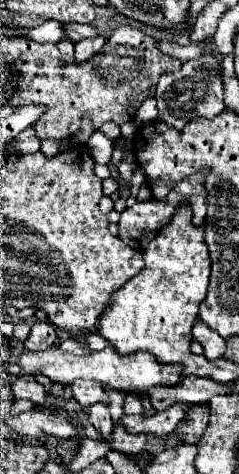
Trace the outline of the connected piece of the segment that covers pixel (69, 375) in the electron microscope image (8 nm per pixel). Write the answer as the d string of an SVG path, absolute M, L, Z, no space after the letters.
M106 346L100 352L90 352L88 356L76 356L70 352L62 352L58 348L50 348L44 352L26 352L20 358L20 366L26 374L36 374L42 372L46 374L52 382L62 382L62 384L72 384L78 378L86 380L96 380L96 382L106 382L118 392L134 392L134 390L148 390L152 386L162 386L162 384L178 384L178 378L182 376L182 370L174 364L160 364L152 354L148 352L136 352L132 356L120 356L112 346Z

